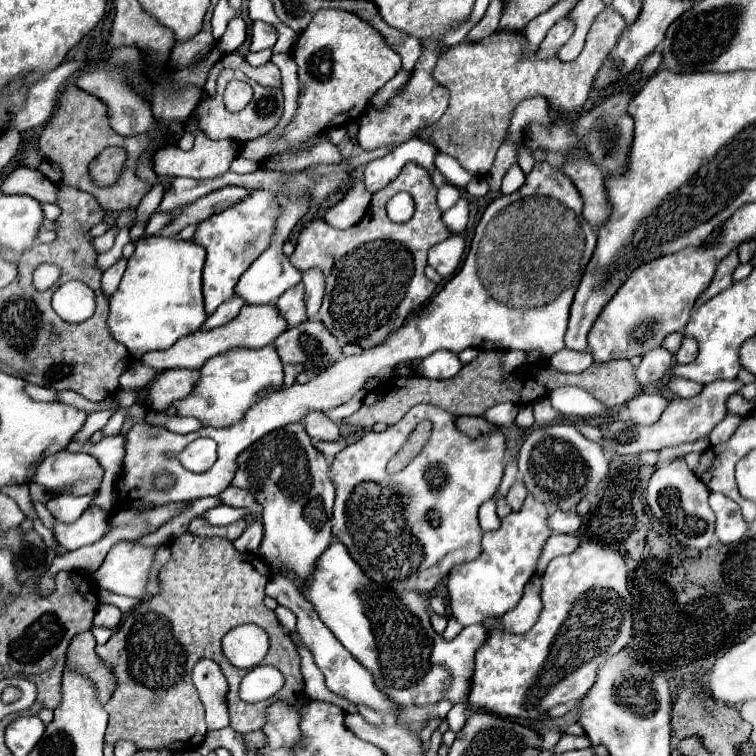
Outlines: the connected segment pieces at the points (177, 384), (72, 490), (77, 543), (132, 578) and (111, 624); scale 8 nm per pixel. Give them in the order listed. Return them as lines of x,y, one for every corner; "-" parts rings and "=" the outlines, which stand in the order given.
163,370
147,386
147,404
155,412
165,412
173,402
193,394
199,370
=
61,450
53,456
47,456
37,466
37,472
29,482
41,484
47,492
57,492
65,488
67,494
85,496
99,490
103,472
105,470
93,456
=
89,506
79,520
71,524
63,524
55,520
53,524
53,534
55,540
65,548
65,550
77,550
87,544
95,544
105,536
111,528
109,522
109,510
103,510
99,506
=
117,542
105,556
101,568
92,578
99,588
119,595
142,599
146,595
147,574
155,548
133,542
=
99,604
95,612
95,626
107,626
107,628
117,628
121,622
121,610
111,606
111,604

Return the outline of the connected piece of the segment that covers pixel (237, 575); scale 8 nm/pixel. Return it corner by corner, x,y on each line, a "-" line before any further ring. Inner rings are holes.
187,532
171,544
171,560
159,570
159,594
137,604
107,644
95,648
99,658
111,664
119,680
113,698
105,704
109,712
105,740
109,744
131,740
143,750
169,748
173,752
187,752
199,746
205,738
205,712
191,682
191,670
203,658
217,662
229,682
231,728
239,734
261,730
269,704
299,704
303,680
297,648
277,624
275,612
263,604
263,588
269,578
271,568
267,568
261,556
237,552
225,538
199,538
-
239,624
257,624
269,634
269,664
279,666
285,676
285,686
279,694
265,702
249,704
239,700
243,670
229,664
221,652
221,638

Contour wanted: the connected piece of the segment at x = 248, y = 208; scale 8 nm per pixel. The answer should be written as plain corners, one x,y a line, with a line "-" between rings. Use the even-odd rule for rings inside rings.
251,190
245,200
233,204
225,212
209,216
197,226
195,242
207,250
207,260
203,268
203,298
205,312
213,314
221,302
233,296
233,288
239,276
261,256
265,248
269,248
277,218
281,214
281,206
277,200
277,192
273,190

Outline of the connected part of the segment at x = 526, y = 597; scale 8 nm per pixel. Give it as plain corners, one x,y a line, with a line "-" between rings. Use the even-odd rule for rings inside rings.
535,574
529,580
529,584
525,586
525,594
519,600
519,604
499,620
501,620
501,626
503,626
505,632
525,634
539,620
541,610
543,610
543,604
541,604
541,576

